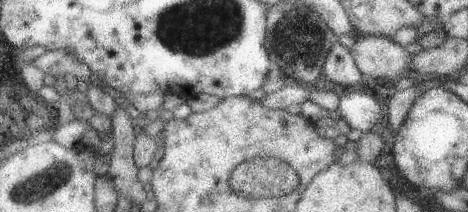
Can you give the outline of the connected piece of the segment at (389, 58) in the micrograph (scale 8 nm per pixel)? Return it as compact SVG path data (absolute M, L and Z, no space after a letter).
M357 35L351 52L362 75L403 81L413 74L410 68L410 58L413 54L404 46L394 43L390 37Z

